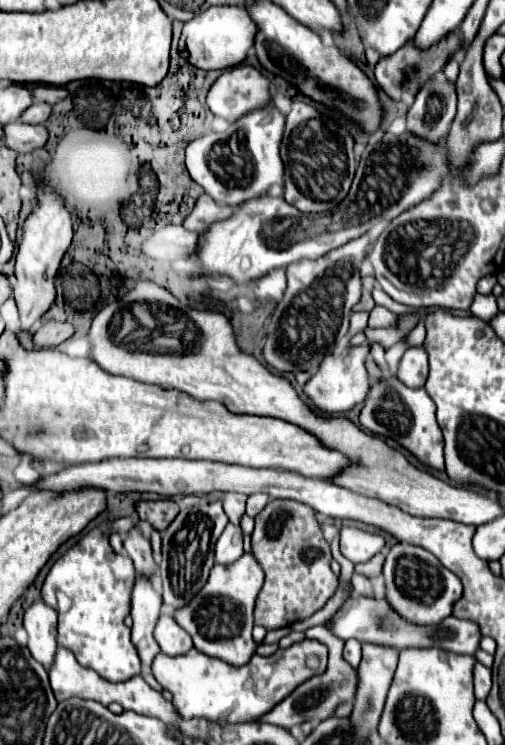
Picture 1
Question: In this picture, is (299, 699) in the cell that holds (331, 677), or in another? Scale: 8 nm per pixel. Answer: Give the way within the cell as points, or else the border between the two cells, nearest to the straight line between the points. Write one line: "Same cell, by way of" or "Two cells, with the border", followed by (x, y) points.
Same cell, by way of (316, 696)

